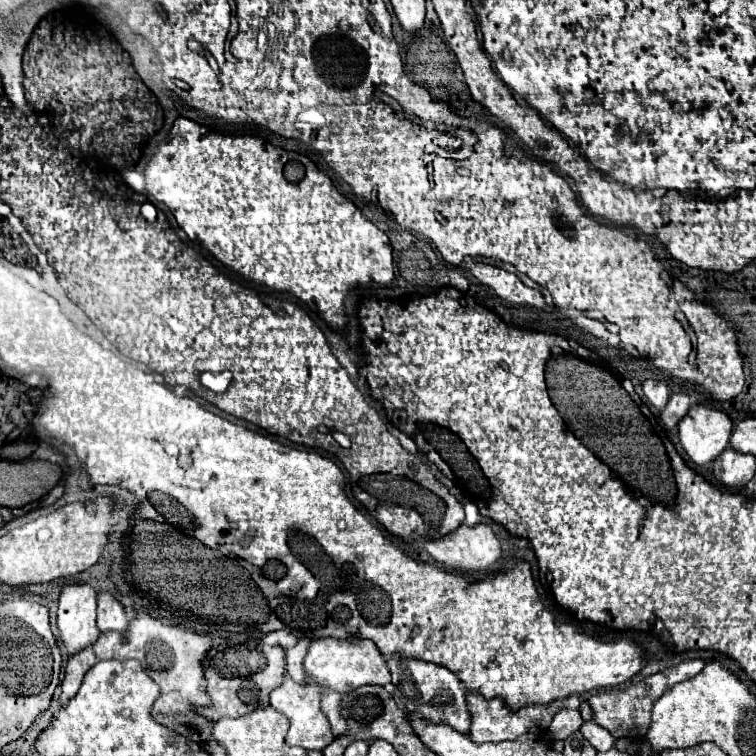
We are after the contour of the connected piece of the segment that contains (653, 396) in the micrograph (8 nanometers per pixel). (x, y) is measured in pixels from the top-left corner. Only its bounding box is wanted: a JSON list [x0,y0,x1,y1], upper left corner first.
[642,380,670,410]

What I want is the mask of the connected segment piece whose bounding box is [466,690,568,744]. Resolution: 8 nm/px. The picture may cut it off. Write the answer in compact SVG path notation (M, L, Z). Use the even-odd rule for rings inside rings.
M468 690L466 692L466 708L470 712L470 732L466 734L474 744L484 744L484 742L502 742L502 740L514 740L522 734L536 734L542 736L548 732L548 726L552 718L556 716L558 710L568 708L564 700L550 702L546 706L526 706L520 710L510 710L502 698L490 698L486 700L482 694Z

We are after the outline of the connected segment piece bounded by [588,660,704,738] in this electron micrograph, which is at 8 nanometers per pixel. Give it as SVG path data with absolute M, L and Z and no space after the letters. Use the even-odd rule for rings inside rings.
M686 660L678 666L666 668L658 674L648 676L646 680L626 688L626 690L608 690L608 692L598 692L594 694L588 702L594 710L594 722L602 728L606 728L614 738L644 738L648 728L650 728L650 714L652 714L652 706L654 702L668 692L674 684L680 684L688 678L694 678L698 672L702 672L704 668L704 660Z

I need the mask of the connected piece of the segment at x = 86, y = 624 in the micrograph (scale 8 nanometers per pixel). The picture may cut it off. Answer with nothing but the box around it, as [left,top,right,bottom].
[58,584,98,656]

